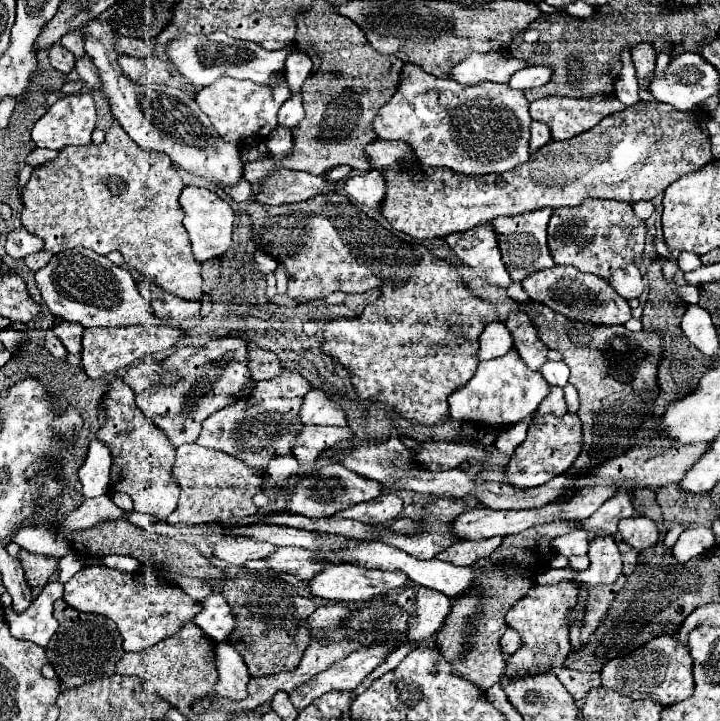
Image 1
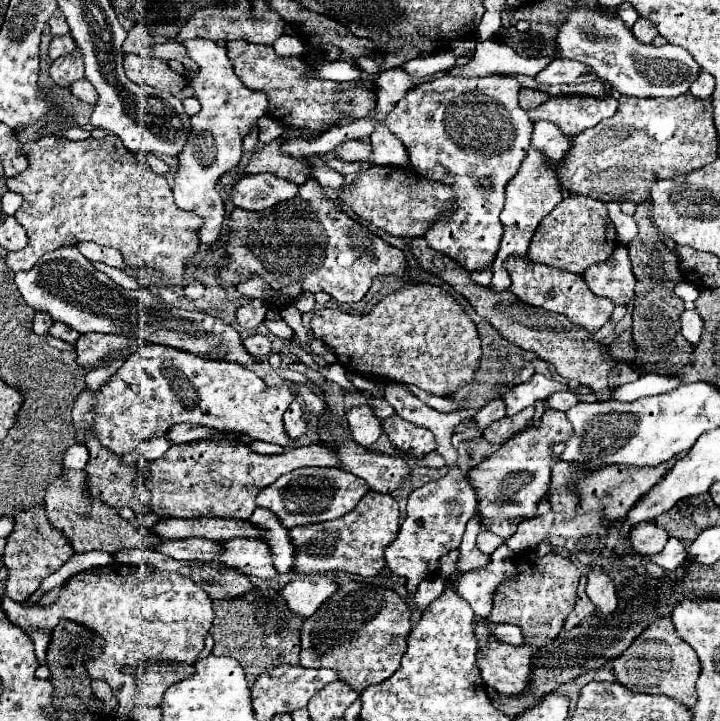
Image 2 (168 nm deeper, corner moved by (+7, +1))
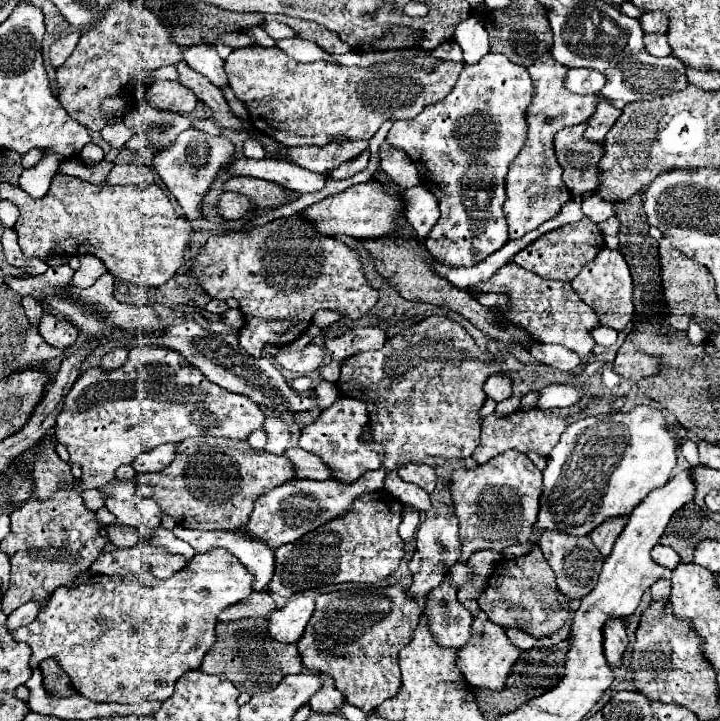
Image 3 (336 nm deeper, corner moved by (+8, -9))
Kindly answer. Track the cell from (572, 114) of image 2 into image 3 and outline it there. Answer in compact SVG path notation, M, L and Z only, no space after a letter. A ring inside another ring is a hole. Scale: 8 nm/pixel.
M601 102L595 110L595 114L589 118L589 128L585 132L585 136L589 136L589 140L595 142L603 142L605 134L611 130L611 126L617 122L617 118L621 116L621 110L617 110L611 102Z

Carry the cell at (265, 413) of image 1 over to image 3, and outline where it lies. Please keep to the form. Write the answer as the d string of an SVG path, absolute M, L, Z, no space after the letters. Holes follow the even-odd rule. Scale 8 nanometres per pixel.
M161 444L157 448L151 448L149 452L141 454L133 466L137 470L137 474L145 474L145 472L161 472L163 468L167 468L171 464L175 456L175 444Z

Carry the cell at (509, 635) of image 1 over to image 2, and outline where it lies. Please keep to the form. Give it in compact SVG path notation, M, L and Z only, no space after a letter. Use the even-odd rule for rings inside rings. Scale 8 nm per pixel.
M496 624L496 626L494 626L494 636L496 636L500 642L504 642L504 644L512 644L512 646L524 644L522 632L518 630L518 626L512 626L512 624Z

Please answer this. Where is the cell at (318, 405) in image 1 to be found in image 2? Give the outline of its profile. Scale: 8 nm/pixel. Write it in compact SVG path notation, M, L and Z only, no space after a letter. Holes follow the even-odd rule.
M294 400L284 412L284 428L290 434L290 438L298 438L304 432L308 432L308 420L302 416L304 416L304 410L298 406L298 400Z

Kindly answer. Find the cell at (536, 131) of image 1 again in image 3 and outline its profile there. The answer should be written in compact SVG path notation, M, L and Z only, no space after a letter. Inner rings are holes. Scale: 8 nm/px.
M587 122L565 128L565 130L557 132L557 140L555 140L555 152L557 152L557 162L563 168L563 180L565 180L567 188L571 190L571 194L575 194L575 196L595 192L601 184L601 180L599 180L599 160L603 156L603 152L601 152L603 146L599 142L587 140L583 136L585 128L587 128Z

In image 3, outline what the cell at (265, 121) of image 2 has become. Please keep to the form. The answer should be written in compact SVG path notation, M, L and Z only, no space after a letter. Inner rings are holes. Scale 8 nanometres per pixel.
M247 138L247 140L243 142L243 154L245 154L247 158L259 158L259 160L267 156L265 150L263 150L263 146L261 146L261 142L251 140L251 138Z

